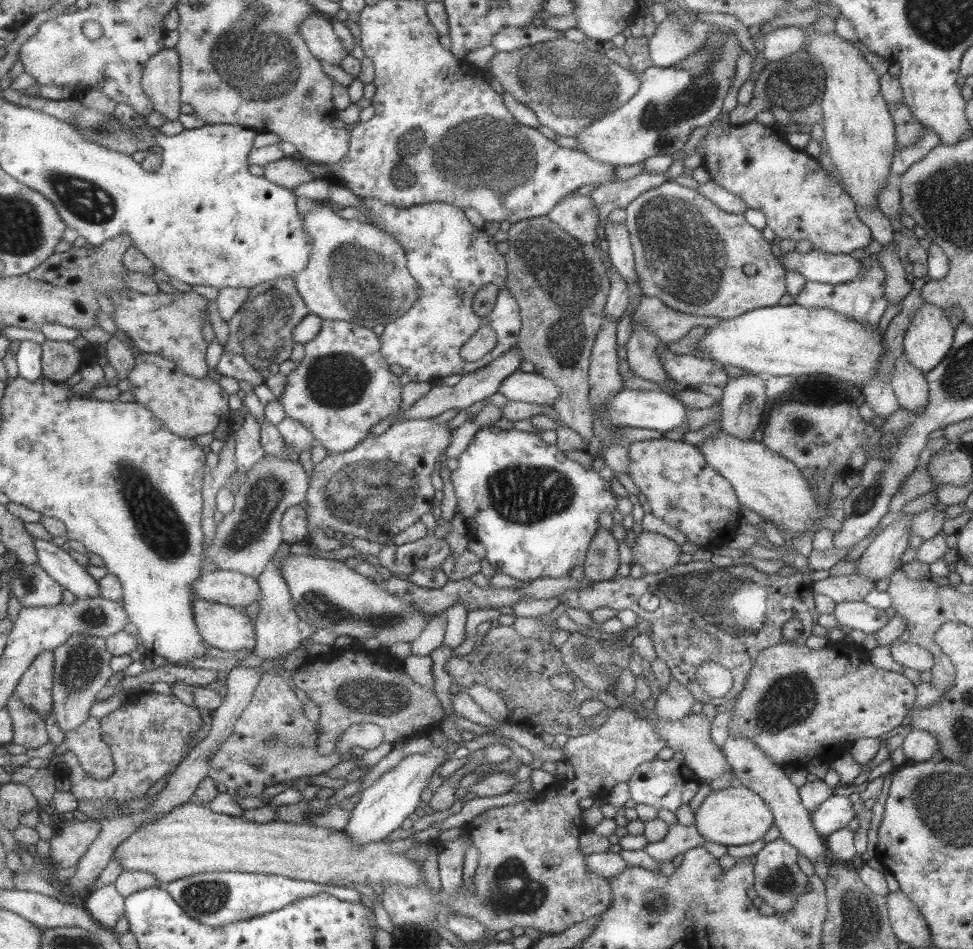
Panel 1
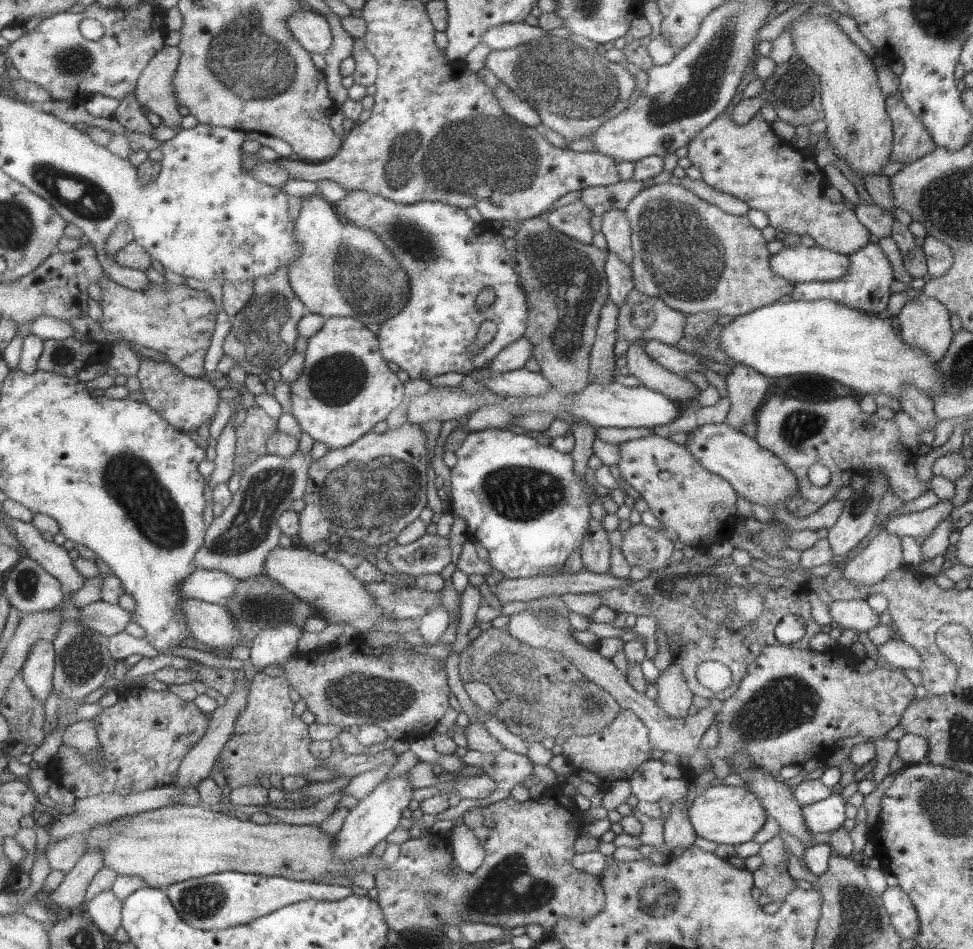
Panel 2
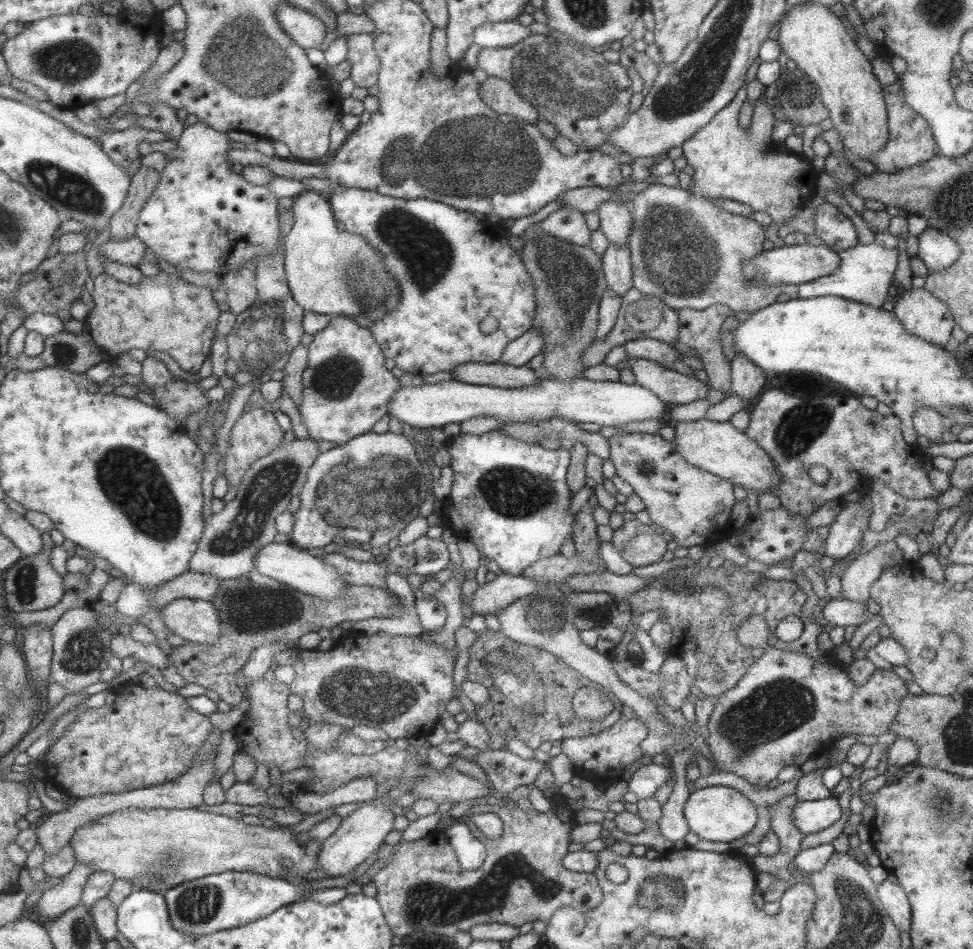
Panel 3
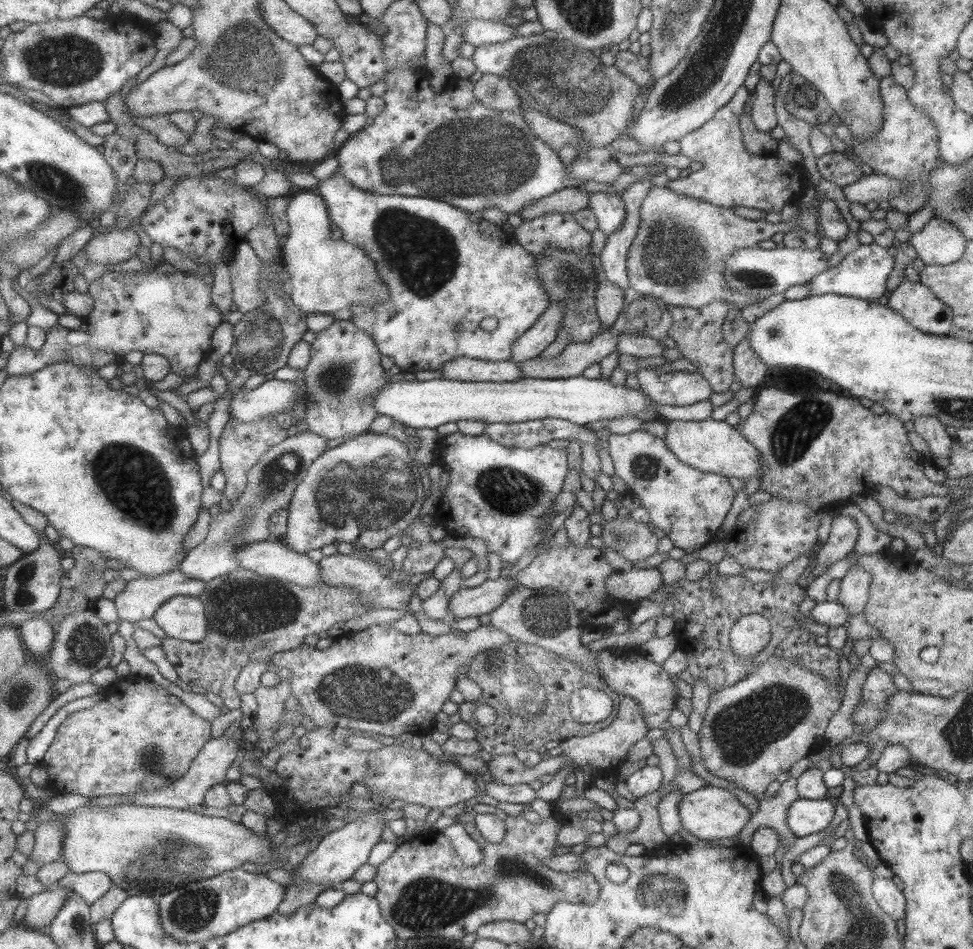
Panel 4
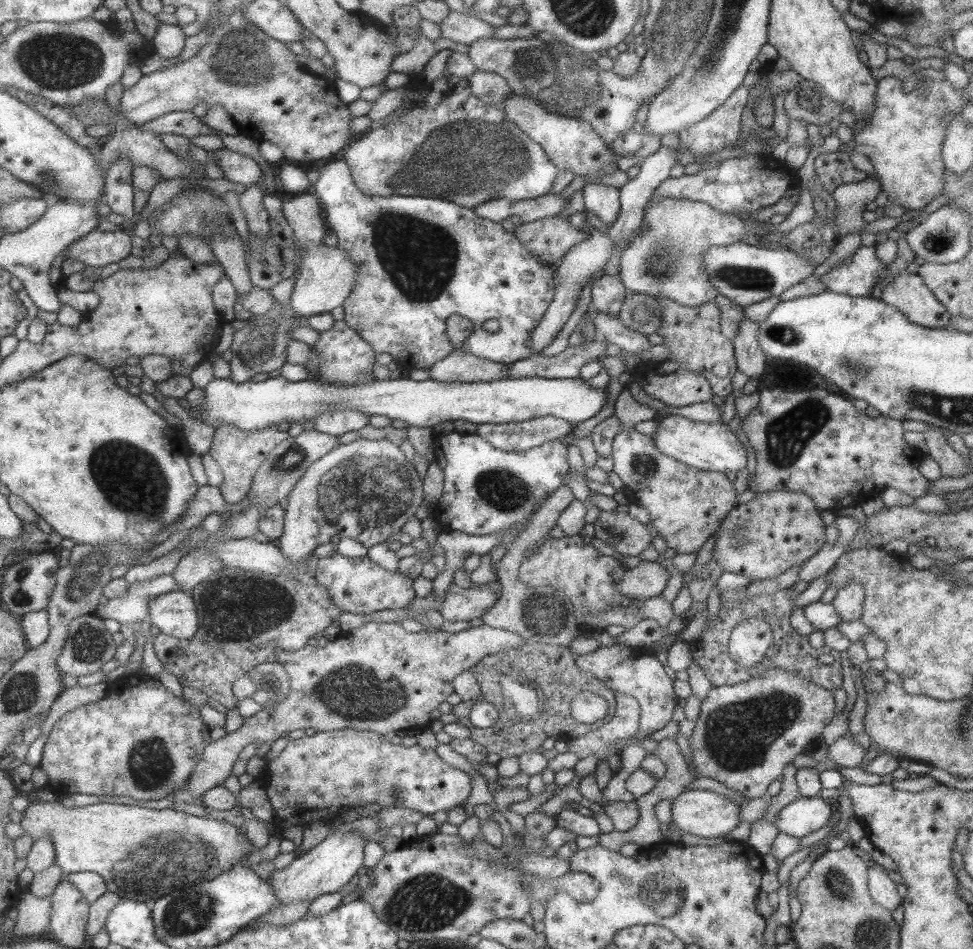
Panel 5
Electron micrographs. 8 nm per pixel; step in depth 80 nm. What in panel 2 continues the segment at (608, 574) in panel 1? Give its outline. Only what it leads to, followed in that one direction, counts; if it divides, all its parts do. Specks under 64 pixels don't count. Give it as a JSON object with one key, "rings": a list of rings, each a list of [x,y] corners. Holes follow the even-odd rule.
{"rings":[[[589,516],[579,552],[583,570],[607,573],[611,546],[605,532],[606,530],[600,525],[600,522]]]}

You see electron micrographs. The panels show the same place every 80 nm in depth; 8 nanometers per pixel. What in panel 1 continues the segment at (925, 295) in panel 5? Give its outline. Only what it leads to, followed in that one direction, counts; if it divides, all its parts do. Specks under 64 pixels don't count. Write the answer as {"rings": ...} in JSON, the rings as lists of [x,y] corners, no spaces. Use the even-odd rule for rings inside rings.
{"rings":[[[925,302],[909,320],[901,338],[906,363],[927,373],[947,355],[954,330],[943,309]]]}

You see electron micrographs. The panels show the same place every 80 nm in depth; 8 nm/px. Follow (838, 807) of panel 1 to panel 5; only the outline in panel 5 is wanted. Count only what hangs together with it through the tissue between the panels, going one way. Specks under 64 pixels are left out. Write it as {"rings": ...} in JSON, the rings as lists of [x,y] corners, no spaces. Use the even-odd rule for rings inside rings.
{"rings":[[[802,797],[779,810],[773,825],[779,833],[801,839],[826,825],[831,806],[819,797]]]}

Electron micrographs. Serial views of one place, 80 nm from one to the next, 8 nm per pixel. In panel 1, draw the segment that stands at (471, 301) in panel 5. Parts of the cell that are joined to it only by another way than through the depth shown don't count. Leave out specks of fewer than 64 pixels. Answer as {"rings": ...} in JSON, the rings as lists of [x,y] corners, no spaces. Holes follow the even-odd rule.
{"rings":[[[360,197],[358,210],[363,213],[366,222],[376,226],[379,230],[390,234],[402,248],[406,260],[408,274],[415,278],[419,286],[417,302],[407,310],[407,314],[389,322],[384,326],[383,333],[379,336],[379,354],[387,365],[397,364],[401,366],[411,381],[427,382],[431,378],[442,378],[449,374],[463,376],[477,368],[487,365],[499,358],[515,345],[515,338],[519,335],[521,320],[519,320],[519,306],[505,288],[505,276],[507,276],[504,254],[500,254],[495,247],[497,241],[485,233],[483,228],[475,228],[463,215],[459,207],[447,203],[430,202],[422,205],[413,205],[404,209],[382,203],[378,198]],[[492,283],[499,287],[496,298],[496,307],[487,316],[479,318],[471,309],[471,301],[475,293],[485,285]],[[481,326],[493,329],[497,343],[491,352],[481,356],[475,362],[465,362],[459,357],[459,349]]]}

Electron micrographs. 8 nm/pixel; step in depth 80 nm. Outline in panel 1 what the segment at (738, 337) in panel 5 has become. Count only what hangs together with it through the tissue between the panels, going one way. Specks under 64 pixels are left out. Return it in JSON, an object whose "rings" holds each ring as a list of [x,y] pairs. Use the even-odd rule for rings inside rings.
{"rings":[[[751,373],[728,378],[719,401],[720,429],[741,440],[751,440],[751,435],[763,420],[766,394],[763,382]]]}

